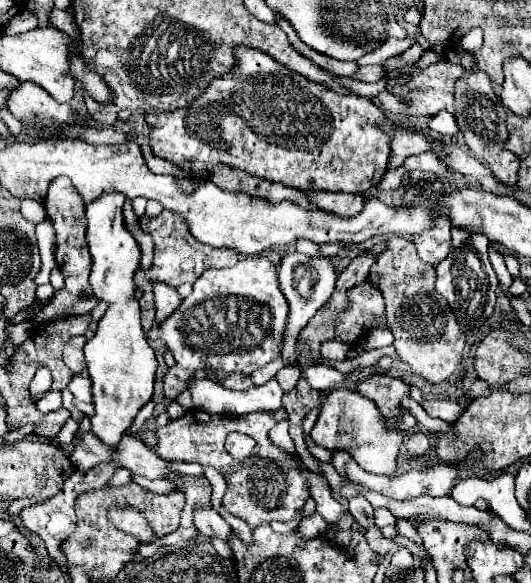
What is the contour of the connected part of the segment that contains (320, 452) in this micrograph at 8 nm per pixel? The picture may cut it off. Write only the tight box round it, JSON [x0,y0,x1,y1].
[305,437,333,463]

